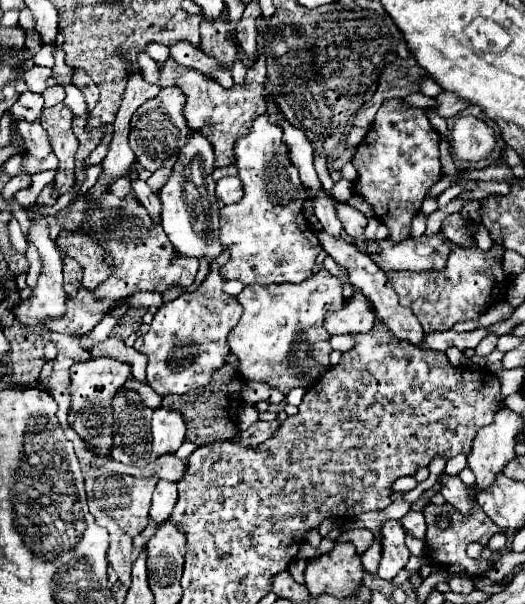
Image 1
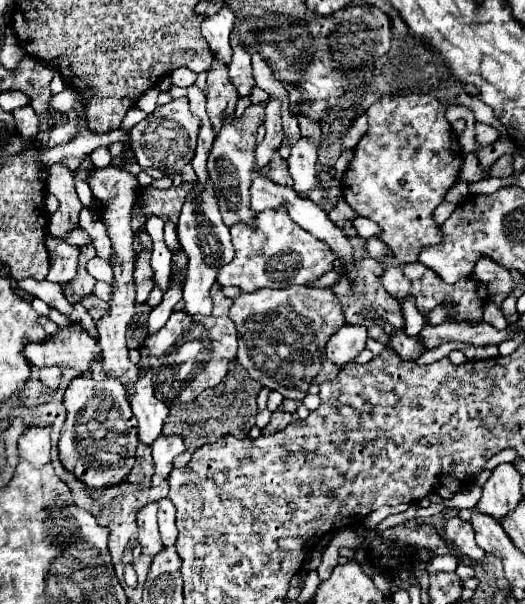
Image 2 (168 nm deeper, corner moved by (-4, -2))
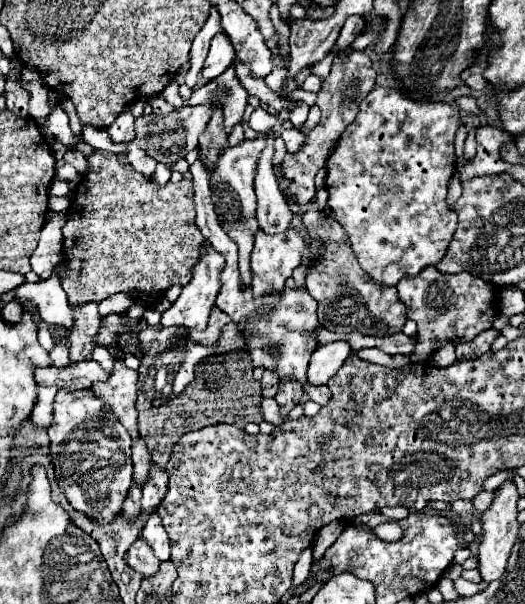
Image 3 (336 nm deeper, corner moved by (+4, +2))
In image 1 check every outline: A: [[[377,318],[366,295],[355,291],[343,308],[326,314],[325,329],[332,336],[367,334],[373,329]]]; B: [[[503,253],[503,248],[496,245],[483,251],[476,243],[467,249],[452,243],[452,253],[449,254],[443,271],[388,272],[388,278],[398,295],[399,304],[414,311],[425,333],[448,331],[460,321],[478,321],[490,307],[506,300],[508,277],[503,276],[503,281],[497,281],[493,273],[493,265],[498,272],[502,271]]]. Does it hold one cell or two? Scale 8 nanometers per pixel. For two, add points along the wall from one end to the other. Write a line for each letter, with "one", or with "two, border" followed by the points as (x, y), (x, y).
A: one
B: one

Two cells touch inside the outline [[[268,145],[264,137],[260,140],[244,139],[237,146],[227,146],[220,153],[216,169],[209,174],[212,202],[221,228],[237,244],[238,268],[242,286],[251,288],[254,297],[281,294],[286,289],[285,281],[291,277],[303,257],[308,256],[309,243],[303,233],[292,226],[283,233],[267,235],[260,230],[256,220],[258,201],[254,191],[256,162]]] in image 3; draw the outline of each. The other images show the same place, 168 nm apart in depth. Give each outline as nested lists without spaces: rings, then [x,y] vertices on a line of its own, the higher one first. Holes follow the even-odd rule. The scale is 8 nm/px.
[[[264,137],[254,141],[245,138],[235,147],[227,146],[227,149],[220,153],[216,162],[216,169],[209,174],[216,217],[221,228],[238,247],[238,268],[244,288],[250,288],[252,284],[250,258],[254,247],[255,234],[260,230],[258,220],[256,220],[258,201],[254,191],[256,162],[258,162],[260,154],[267,145],[268,140]]]
[[[292,226],[283,233],[267,235],[263,230],[255,234],[254,247],[250,258],[252,284],[250,286],[254,297],[267,294],[281,294],[286,289],[285,281],[291,277],[303,257],[308,256],[309,243],[303,233]]]

